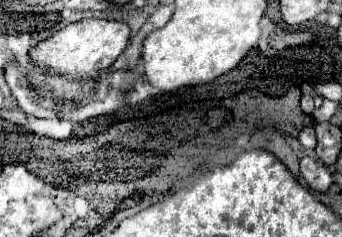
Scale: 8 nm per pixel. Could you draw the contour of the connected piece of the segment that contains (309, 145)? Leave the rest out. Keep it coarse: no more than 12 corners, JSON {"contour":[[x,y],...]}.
{"contour":[[312,126],[300,132],[300,142],[306,150],[314,150],[316,132]]}

